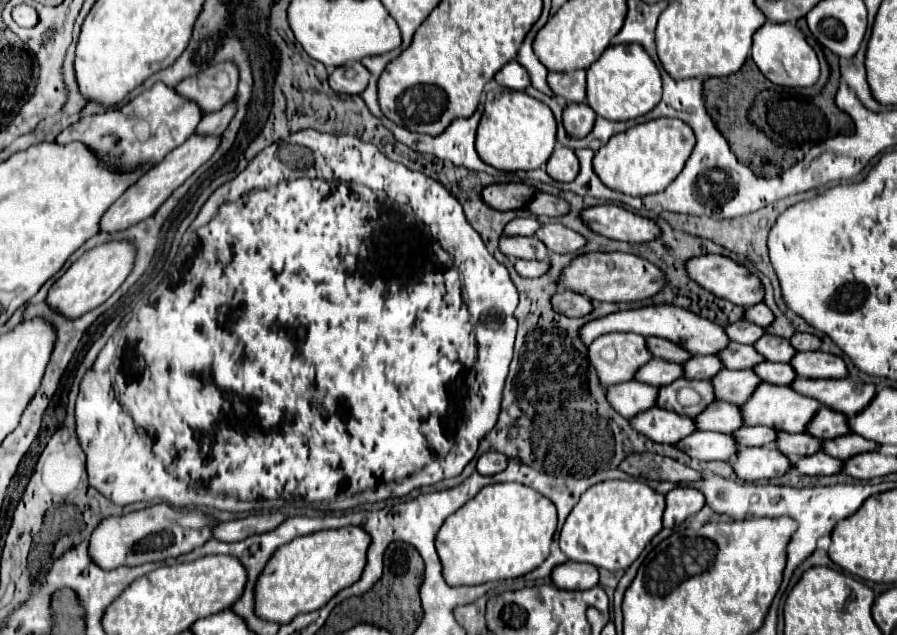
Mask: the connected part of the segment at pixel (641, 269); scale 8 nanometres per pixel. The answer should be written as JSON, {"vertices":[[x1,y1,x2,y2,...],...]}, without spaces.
{"vertices":[[591,251,577,255,563,271,559,277,559,287,587,295,589,299,597,301,643,301,653,297,657,291,661,291,665,285,665,275,661,269,657,269,653,263,631,255,631,253,601,253,601,251]]}

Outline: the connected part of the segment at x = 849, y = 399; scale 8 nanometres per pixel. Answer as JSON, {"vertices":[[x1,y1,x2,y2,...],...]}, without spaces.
{"vertices":[[801,379,791,385,801,395,813,397,829,409,835,409,847,417,859,413,875,395,875,385,855,383,851,379]]}

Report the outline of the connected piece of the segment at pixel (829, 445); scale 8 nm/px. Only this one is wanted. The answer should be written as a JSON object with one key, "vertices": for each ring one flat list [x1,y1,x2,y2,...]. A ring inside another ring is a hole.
{"vertices":[[849,433,849,437,835,437,833,441,821,441,821,451,835,459,853,457,855,453,865,453,871,449,877,449,877,443,867,441,853,433]]}

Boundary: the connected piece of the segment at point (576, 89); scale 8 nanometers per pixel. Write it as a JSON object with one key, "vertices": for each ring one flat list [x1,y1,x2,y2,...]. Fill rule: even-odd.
{"vertices":[[571,71,571,73,549,73,547,85,559,101,567,103,583,103,585,99,585,71]]}

